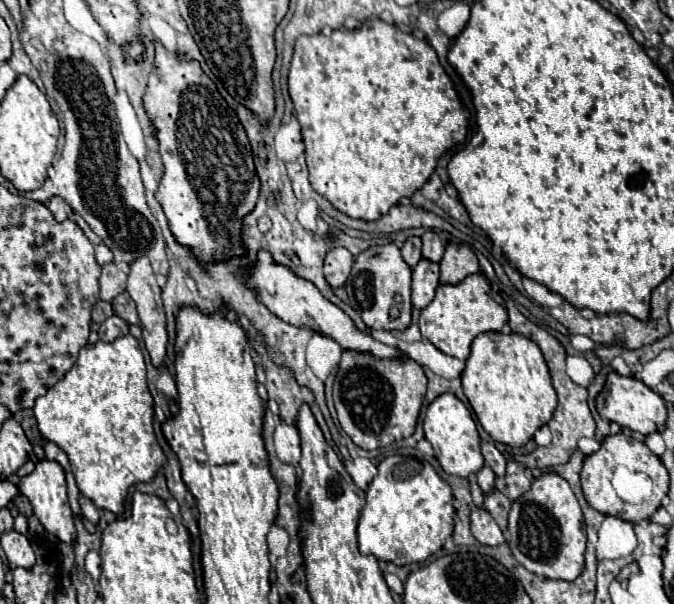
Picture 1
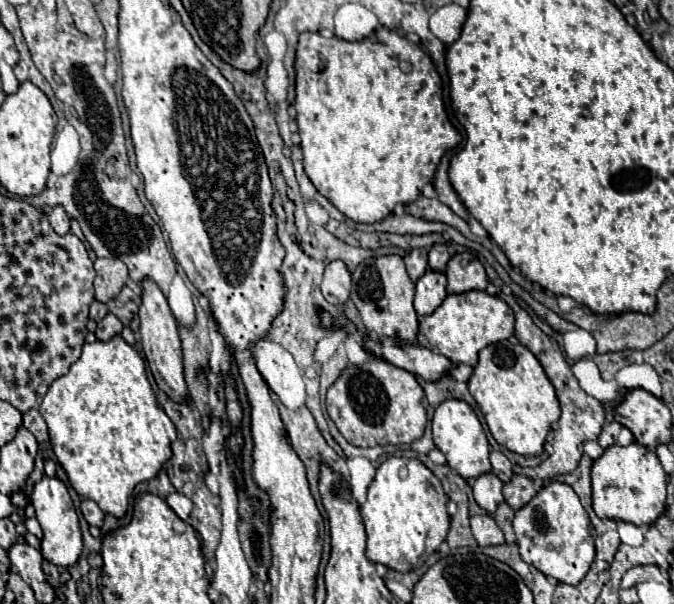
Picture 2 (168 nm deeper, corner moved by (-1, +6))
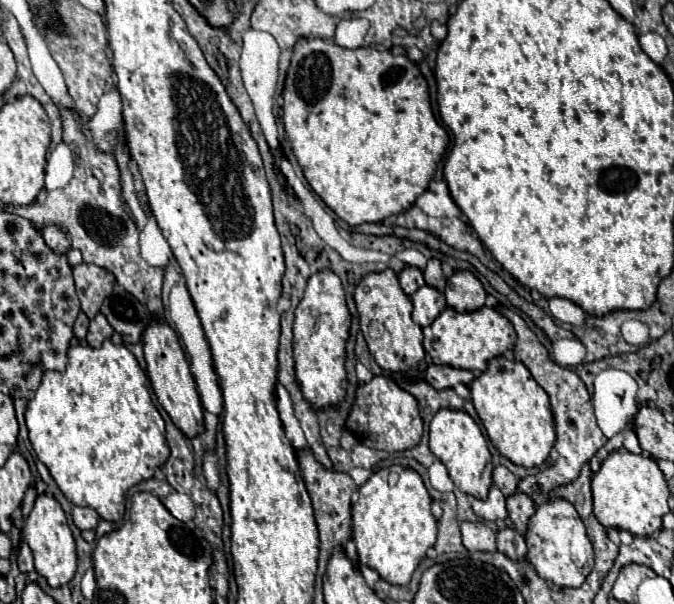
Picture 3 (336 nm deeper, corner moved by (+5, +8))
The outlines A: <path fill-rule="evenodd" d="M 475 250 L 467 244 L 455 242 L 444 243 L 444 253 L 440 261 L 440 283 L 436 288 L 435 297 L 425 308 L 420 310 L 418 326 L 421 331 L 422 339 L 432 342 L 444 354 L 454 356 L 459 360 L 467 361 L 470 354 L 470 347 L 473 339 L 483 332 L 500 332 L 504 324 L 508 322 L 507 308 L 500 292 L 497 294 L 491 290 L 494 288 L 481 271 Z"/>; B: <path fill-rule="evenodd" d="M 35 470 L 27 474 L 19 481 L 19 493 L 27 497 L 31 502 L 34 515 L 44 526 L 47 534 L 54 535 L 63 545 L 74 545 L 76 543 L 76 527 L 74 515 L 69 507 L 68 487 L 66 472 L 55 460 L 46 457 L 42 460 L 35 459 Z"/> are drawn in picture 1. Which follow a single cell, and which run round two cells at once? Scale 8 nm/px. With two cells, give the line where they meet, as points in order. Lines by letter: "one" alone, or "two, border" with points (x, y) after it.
A: two, border (480, 271), (470, 273), (456, 283), (440, 283)
B: one

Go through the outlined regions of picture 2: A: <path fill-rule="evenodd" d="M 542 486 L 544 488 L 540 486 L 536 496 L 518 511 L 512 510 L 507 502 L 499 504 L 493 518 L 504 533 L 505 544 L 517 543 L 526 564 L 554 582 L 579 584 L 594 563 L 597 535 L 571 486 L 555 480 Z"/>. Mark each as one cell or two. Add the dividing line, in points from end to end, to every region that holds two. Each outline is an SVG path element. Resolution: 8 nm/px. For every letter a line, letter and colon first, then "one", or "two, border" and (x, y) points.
A: two, border (515, 511), (512, 518), (512, 527), (517, 542)

